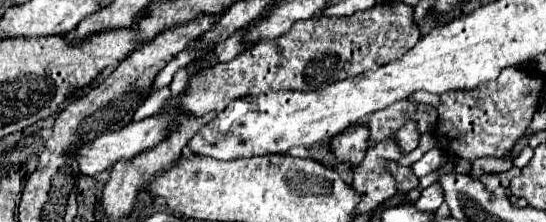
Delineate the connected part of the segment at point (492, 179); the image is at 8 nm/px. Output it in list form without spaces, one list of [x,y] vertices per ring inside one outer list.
[[[512,167],[510,171],[506,171],[506,175],[480,175],[480,181],[484,183],[484,187],[488,191],[494,191],[494,193],[504,193],[504,189],[510,185],[510,179],[512,177],[518,177],[520,175],[520,169]]]

